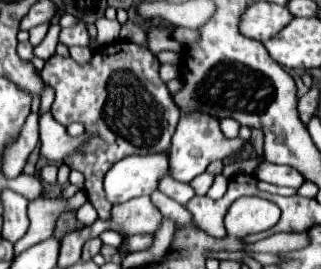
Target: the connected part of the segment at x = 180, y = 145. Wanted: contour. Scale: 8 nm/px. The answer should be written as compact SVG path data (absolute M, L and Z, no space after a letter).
M182 112L178 128L172 136L172 146L170 146L170 176L180 180L180 182L190 182L198 174L206 170L206 166L214 160L224 160L234 154L240 154L248 142L242 140L240 136L236 138L226 138L220 130L218 118L204 114L204 112Z

